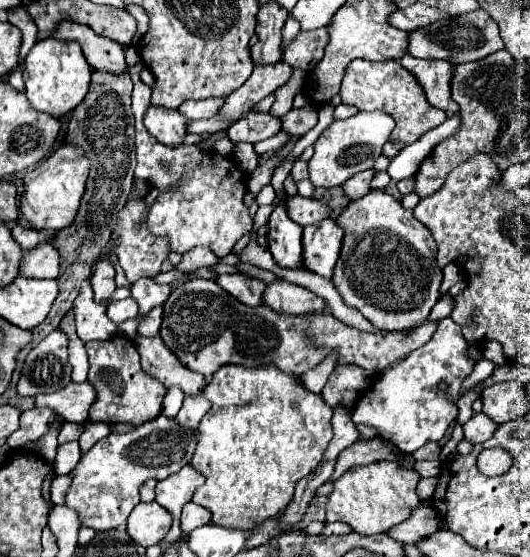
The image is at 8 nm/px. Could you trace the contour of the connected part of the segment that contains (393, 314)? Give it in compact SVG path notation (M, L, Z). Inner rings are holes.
M369 191L361 199L351 201L343 213L337 217L339 227L343 227L343 247L333 271L333 285L345 299L349 307L355 307L369 319L375 327L395 327L403 331L407 327L417 327L427 321L431 307L439 301L439 285L443 273L437 265L437 245L431 231L413 217L411 209L405 209L399 199L383 191Z

